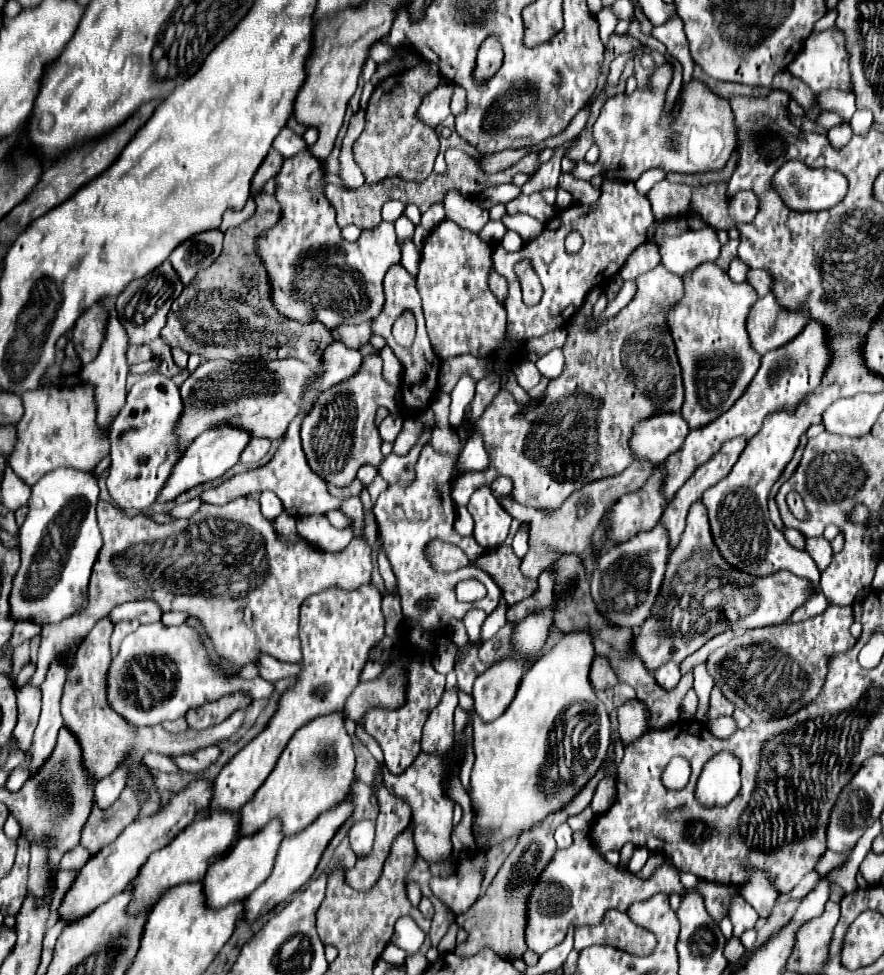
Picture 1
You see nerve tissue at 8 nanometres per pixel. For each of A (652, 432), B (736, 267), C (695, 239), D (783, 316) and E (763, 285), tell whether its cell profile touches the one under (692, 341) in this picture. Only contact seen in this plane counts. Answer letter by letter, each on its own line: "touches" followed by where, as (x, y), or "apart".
A: touches (685, 419)
B: touches (733, 280)
C: touches (699, 265)
D: touches (748, 333)
E: touches (753, 289)

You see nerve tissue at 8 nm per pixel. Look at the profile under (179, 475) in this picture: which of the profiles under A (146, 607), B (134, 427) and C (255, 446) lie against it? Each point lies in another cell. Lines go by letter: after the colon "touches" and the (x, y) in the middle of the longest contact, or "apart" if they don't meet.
A: apart
B: touches (170, 474)
C: touches (243, 448)

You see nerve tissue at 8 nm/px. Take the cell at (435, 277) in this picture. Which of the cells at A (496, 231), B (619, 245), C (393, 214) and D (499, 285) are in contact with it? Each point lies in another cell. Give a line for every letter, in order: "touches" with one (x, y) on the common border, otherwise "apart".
A: touches (483, 240)
B: touches (506, 323)
C: apart
D: touches (490, 289)

